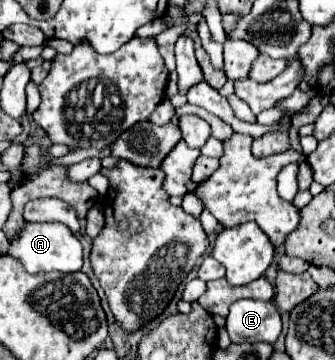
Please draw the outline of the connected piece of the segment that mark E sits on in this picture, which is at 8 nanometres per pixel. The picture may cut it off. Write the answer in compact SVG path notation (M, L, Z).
M237 300L229 308L225 328L231 342L273 344L281 334L281 316L273 302Z

